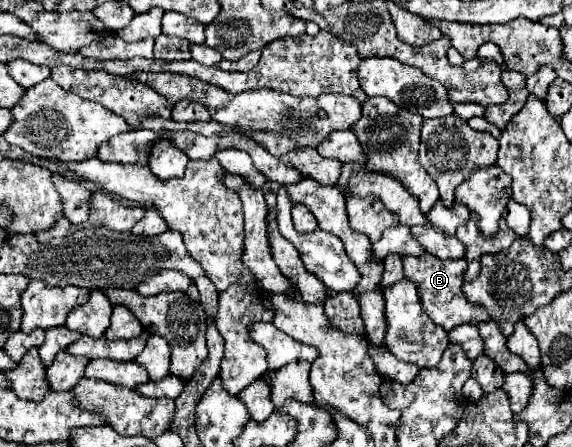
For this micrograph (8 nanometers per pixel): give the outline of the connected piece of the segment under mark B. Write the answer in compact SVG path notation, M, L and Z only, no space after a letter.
M424 253L420 257L412 257L412 255L404 257L406 277L412 279L412 281L416 281L424 311L444 331L452 331L454 327L458 327L462 323L478 323L478 321L484 323L484 321L492 319L488 315L486 307L468 303L464 291L462 291L462 283L464 281L460 279L460 275L464 275L464 267L468 267L464 263L464 259L452 259L452 261L450 259L438 259L436 255L430 255L430 253Z

